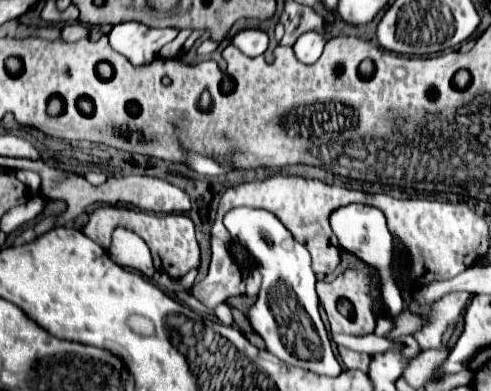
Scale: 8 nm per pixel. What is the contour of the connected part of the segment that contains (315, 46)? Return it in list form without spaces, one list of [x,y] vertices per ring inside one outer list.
[[[310,30],[310,32],[302,34],[302,36],[294,42],[292,48],[294,48],[296,58],[298,58],[302,64],[314,64],[314,62],[320,58],[326,42],[328,42],[328,40],[326,40],[322,34],[318,34],[316,30]]]

